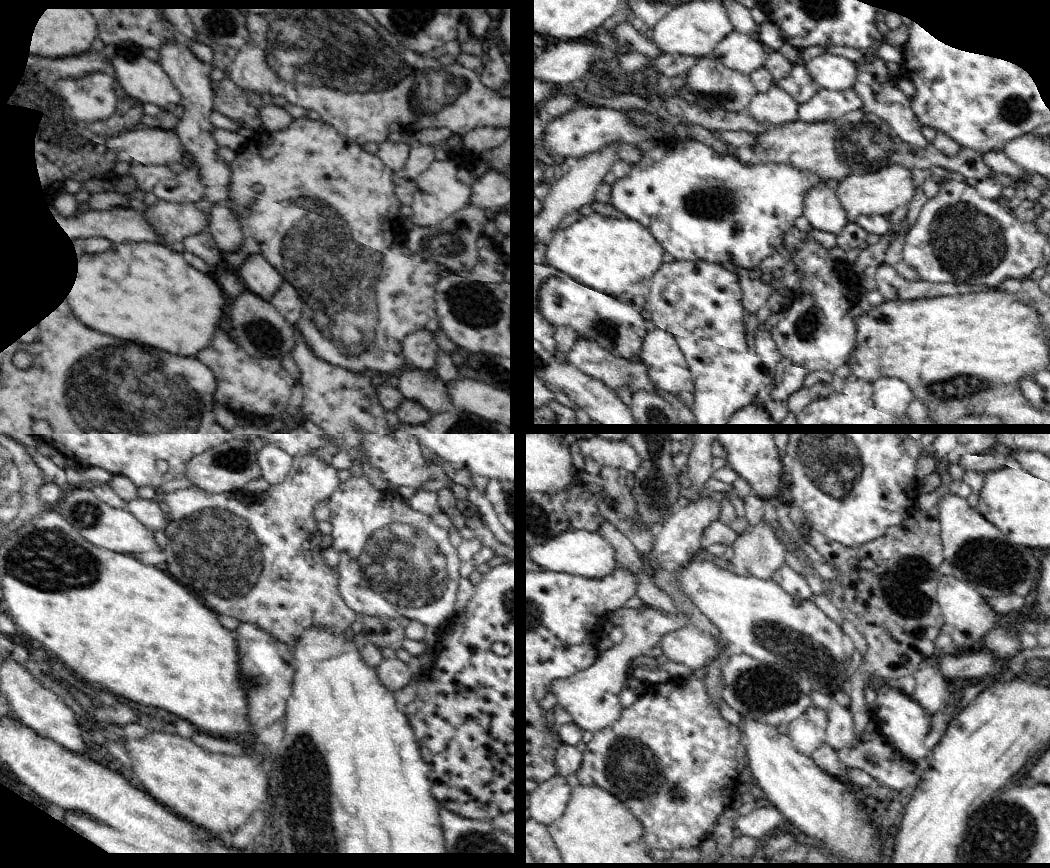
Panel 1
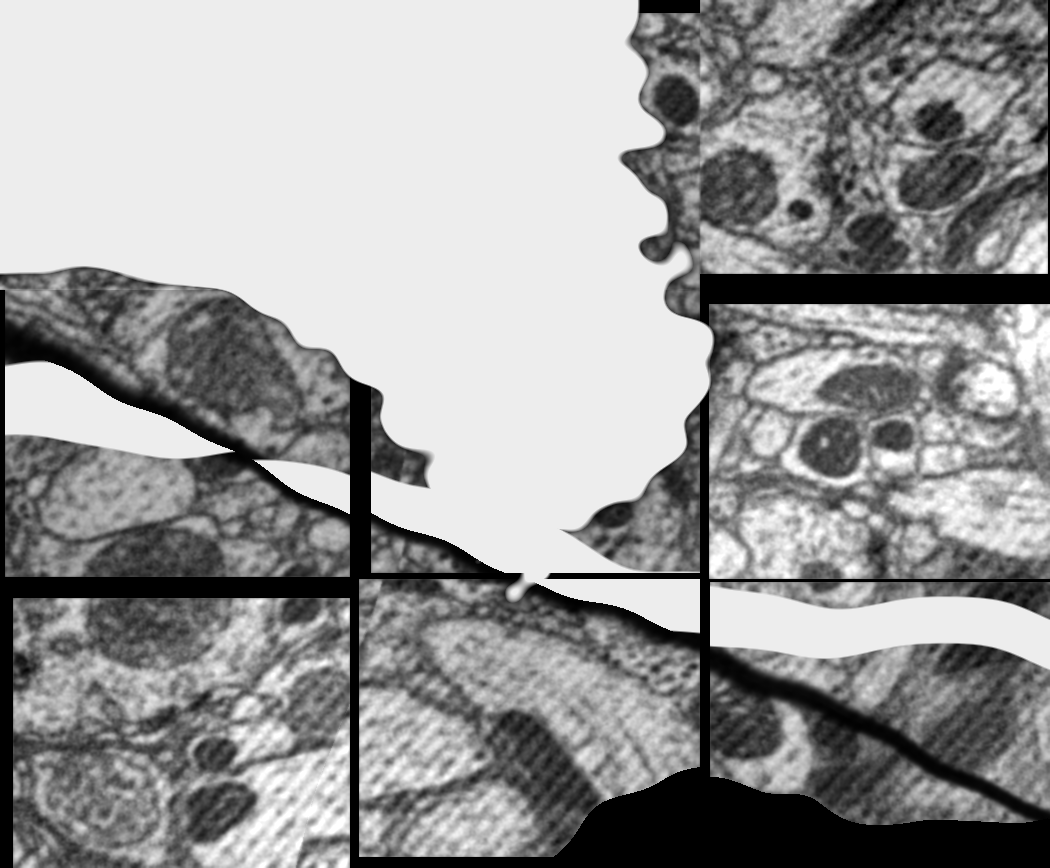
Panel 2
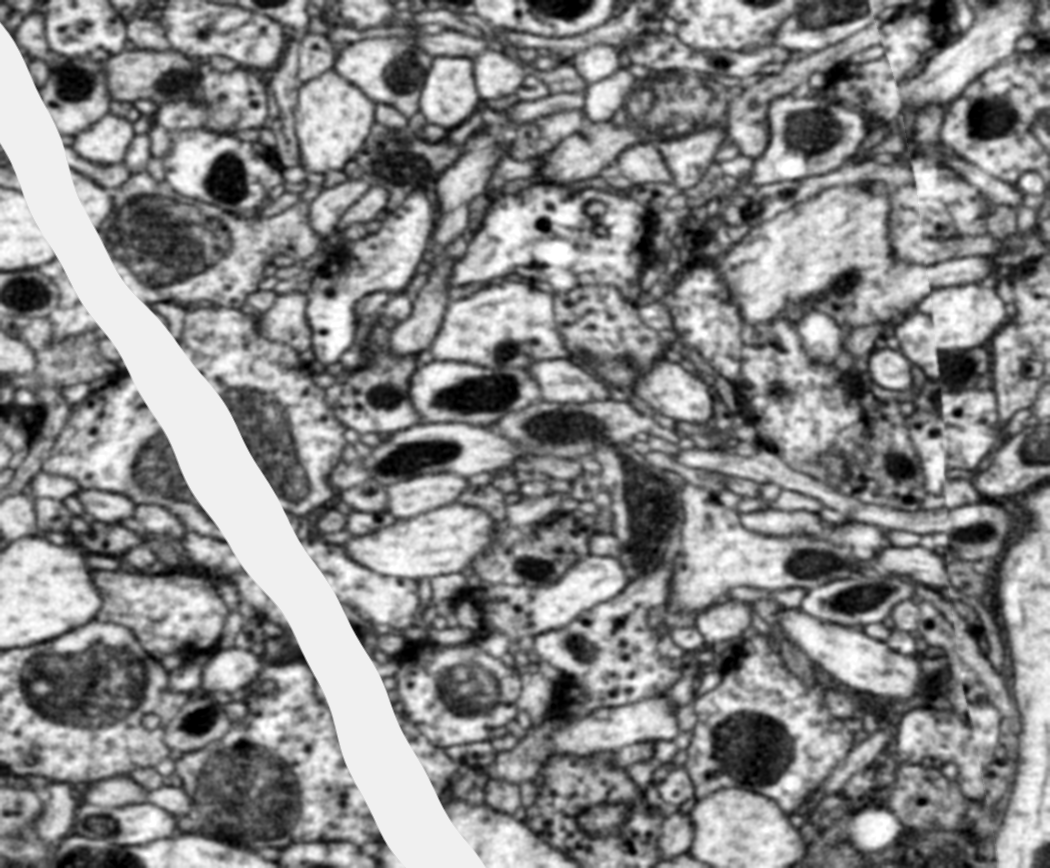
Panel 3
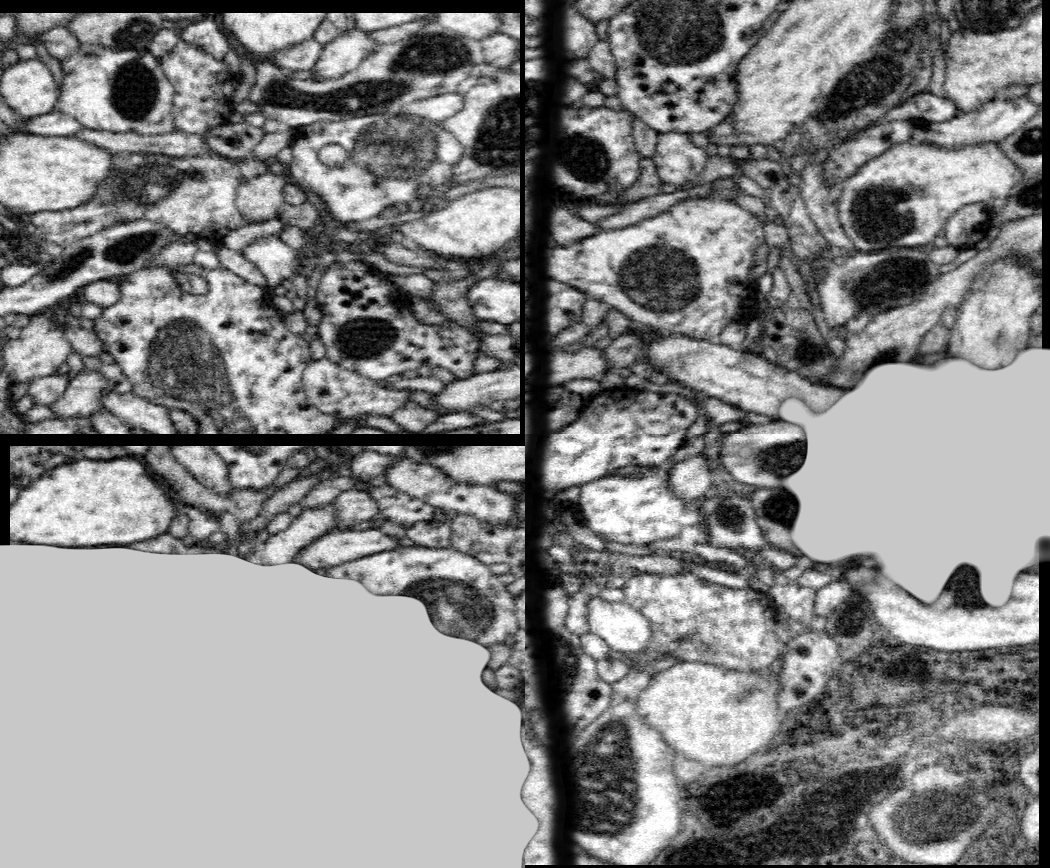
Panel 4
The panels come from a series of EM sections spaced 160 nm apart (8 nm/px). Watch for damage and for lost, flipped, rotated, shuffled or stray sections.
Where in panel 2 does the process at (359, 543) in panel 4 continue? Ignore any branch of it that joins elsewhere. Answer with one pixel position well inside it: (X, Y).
(335, 535)

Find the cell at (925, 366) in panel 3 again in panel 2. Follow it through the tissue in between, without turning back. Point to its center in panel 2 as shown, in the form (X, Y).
(945, 104)

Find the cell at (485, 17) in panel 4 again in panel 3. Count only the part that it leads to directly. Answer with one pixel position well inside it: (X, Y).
(496, 75)

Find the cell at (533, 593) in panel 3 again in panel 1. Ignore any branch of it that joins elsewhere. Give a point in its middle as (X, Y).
(585, 554)

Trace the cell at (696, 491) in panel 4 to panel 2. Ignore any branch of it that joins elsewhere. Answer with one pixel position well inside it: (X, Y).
(771, 435)

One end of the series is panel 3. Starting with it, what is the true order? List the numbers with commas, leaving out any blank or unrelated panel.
3, 1, 2, 4

